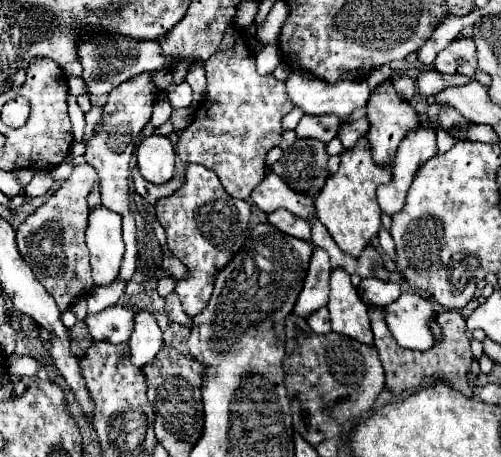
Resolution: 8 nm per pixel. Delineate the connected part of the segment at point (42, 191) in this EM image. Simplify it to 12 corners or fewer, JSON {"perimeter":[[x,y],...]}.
{"perimeter":[[36,173],[26,187],[28,197],[46,195],[52,177]]}

